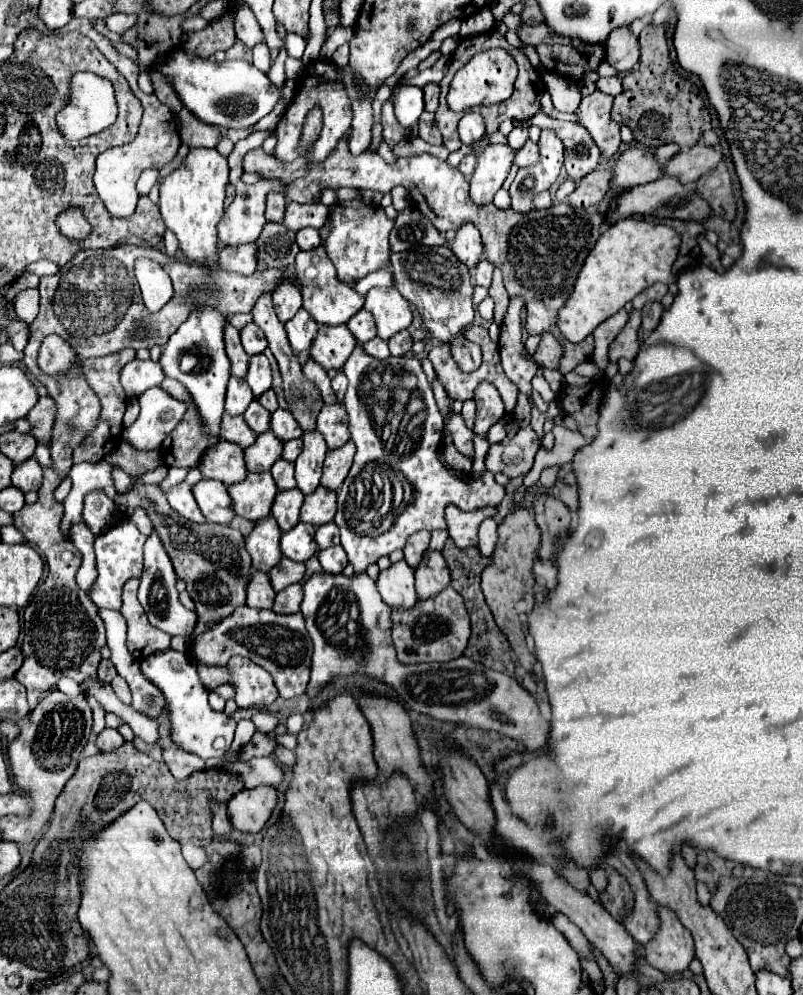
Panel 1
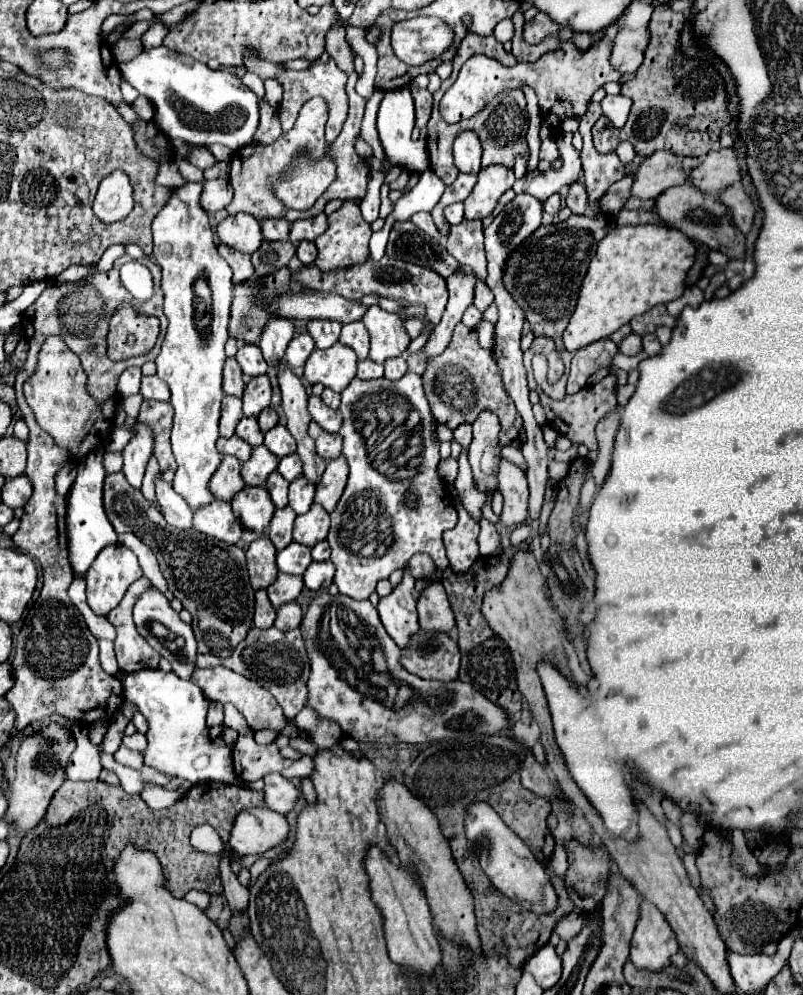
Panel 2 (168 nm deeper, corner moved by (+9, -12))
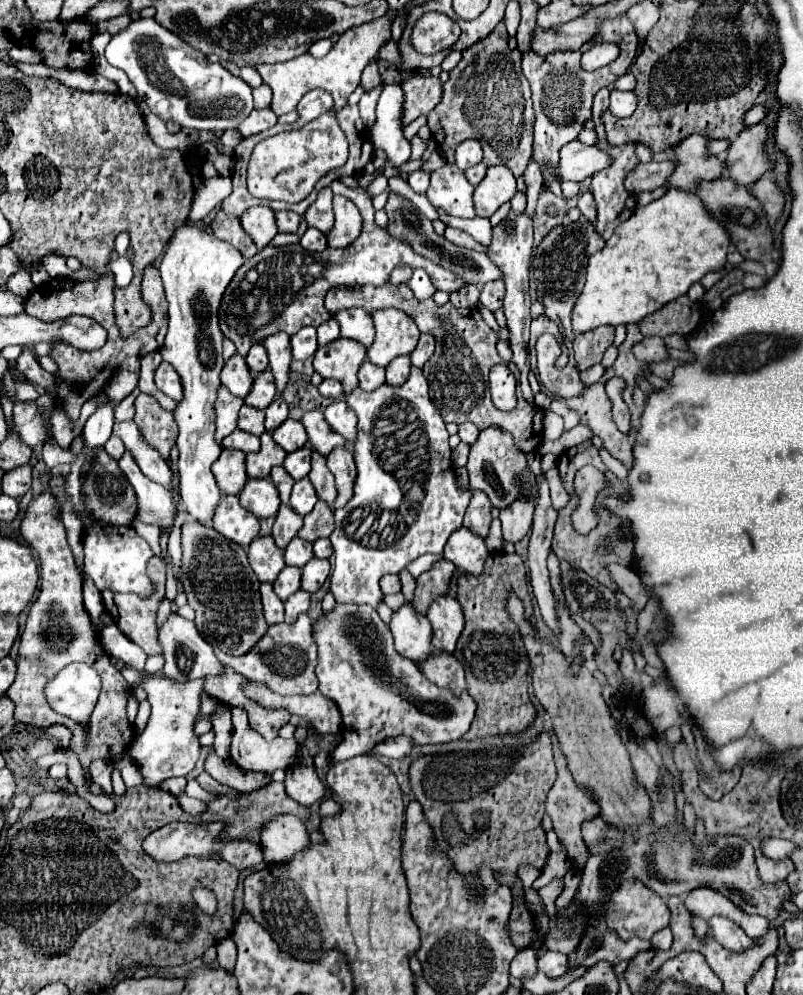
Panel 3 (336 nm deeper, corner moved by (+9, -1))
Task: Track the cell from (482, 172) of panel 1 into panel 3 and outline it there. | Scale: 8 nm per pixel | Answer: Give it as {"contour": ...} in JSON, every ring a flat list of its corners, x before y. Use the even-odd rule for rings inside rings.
{"contour":[[491,166,485,178,475,186,473,204,477,216,489,218,503,202,515,194,515,176,507,166]]}

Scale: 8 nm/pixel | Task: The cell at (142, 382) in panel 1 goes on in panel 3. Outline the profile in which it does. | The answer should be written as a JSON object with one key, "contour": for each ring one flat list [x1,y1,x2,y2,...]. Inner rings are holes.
{"contour":[[161,362,161,366,155,370,155,384,169,398,173,398,173,400,183,398,183,388,181,388,181,382,179,382,179,374,173,370,171,364]]}

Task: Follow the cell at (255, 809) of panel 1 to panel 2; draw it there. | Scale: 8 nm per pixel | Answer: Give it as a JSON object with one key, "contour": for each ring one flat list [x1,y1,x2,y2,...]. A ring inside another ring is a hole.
{"contour":[[255,807,237,815,229,839,229,849,239,855,263,855,279,847,289,837,289,823,283,815]]}

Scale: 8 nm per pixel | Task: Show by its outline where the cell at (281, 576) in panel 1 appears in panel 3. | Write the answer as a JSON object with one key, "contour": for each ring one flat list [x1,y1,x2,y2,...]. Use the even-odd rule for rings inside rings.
{"contour":[[285,566,277,580,273,582,275,594,285,602,293,592,297,592,301,588,301,568,293,568,293,566]]}

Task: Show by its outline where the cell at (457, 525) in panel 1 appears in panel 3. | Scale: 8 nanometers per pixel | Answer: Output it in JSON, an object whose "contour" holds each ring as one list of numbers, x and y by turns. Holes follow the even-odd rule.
{"contour":[[465,526,451,534,443,550,445,560,453,562,459,570,465,570,469,574,483,572,483,558,487,558,487,554,489,550,485,548,483,538]]}

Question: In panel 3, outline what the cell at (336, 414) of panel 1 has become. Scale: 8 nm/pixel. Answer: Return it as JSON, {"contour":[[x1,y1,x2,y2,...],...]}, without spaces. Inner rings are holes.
{"contour":[[313,410,313,412,307,412,303,418,301,418,307,434,309,434,309,442,313,444,313,448,321,454,321,456,327,456,335,446,345,446,347,440,333,432,331,426,327,426,323,414,319,410]]}

